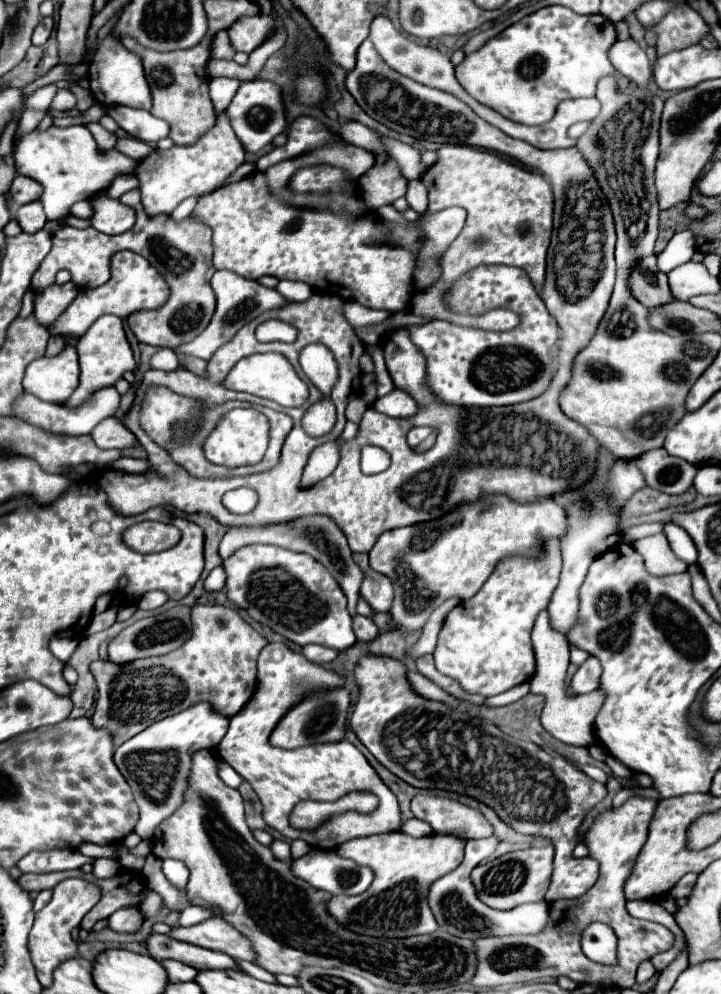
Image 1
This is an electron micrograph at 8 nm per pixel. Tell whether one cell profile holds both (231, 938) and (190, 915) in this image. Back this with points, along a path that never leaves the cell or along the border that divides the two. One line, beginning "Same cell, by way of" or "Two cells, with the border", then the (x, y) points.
Two cells, with the border (179, 926), (192, 927), (193, 925), (198, 925), (203, 921), (215, 919)

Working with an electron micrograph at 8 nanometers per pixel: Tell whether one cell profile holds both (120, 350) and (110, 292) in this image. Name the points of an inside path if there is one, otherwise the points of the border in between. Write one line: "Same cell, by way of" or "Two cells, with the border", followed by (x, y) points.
Two cells, with the border (79, 338), (86, 335), (91, 325), (98, 322), (103, 315), (116, 315), (122, 320)

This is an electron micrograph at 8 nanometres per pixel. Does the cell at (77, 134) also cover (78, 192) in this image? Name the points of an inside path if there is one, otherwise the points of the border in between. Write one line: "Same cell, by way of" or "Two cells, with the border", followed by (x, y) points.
Same cell, by way of (84, 163)

